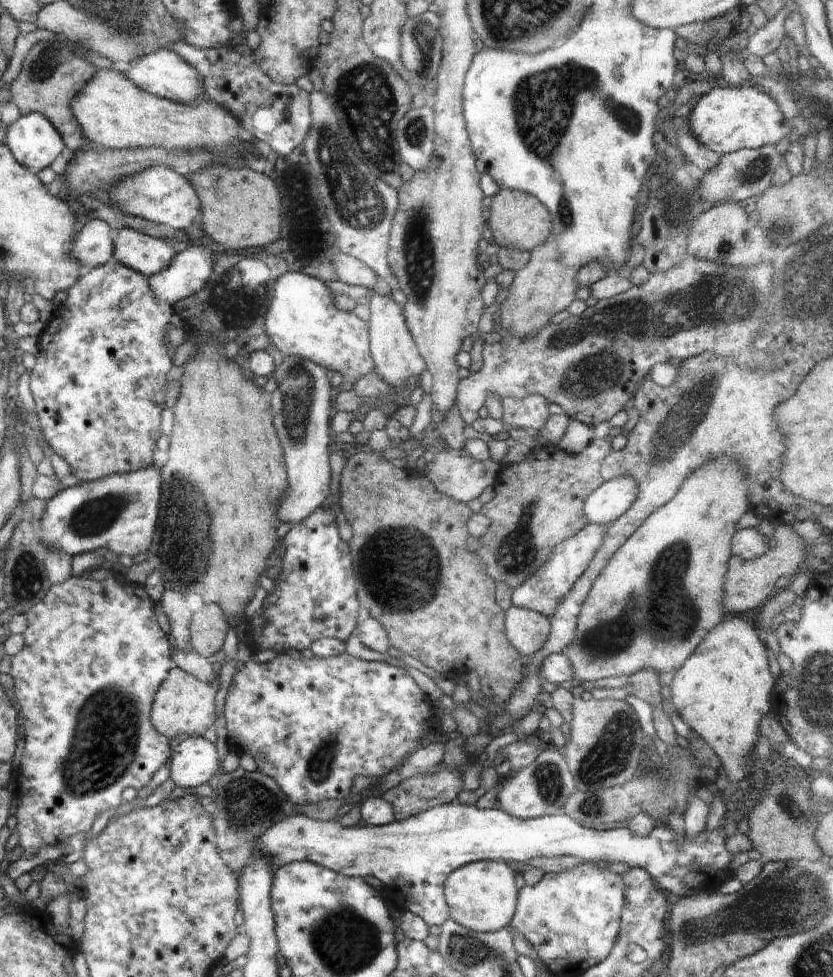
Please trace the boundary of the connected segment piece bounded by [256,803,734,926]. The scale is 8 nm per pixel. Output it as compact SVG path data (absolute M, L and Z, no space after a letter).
M448 803L430 808L426 812L420 812L416 816L410 816L406 820L395 820L390 824L380 826L360 824L344 827L338 821L317 821L301 813L286 816L262 832L260 840L256 842L256 854L264 856L274 870L291 862L306 861L346 877L374 876L384 886L400 891L402 908L420 916L428 926L442 926L449 917L449 908L444 898L446 878L451 872L465 864L485 860L528 863L535 856L574 856L582 858L584 862L622 862L628 864L631 869L646 869L657 884L657 888L663 890L671 900L693 897L698 893L714 893L718 890L718 882L722 880L722 872L726 868L731 868L734 858L734 855L725 846L727 837L724 828L716 828L716 830L704 828L702 832L698 832L692 838L688 838L685 833L682 835L684 838L680 838L680 835L677 835L668 823L660 824L658 822L650 834L636 836L626 825L597 829L582 827L564 812L533 819L521 819L511 817L500 808L479 809L465 804Z

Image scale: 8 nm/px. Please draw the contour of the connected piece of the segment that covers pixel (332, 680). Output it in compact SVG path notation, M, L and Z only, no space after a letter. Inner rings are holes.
M286 652L277 653L275 658L269 662L256 662L254 658L250 657L240 666L240 670L233 676L233 682L225 698L224 718L226 718L227 736L232 746L240 754L250 754L256 762L257 771L268 776L268 778L273 778L282 792L286 794L286 798L298 808L304 806L304 804L316 804L316 802L323 800L344 799L350 794L350 788L352 788L352 782L354 782L356 776L380 779L394 770L400 762L404 763L410 757L410 754L415 752L421 742L420 740L424 738L424 734L435 723L434 718L430 718L428 702L424 702L425 696L422 689L418 687L406 670L389 665L386 662L365 661L347 652L340 654L340 656L334 656L334 658L320 658L316 655L312 658L305 658Z

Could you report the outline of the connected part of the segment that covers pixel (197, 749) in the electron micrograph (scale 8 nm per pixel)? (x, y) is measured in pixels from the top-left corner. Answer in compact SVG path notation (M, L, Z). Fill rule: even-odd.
M186 736L173 752L169 778L175 786L188 791L221 772L215 743L210 742L207 737Z

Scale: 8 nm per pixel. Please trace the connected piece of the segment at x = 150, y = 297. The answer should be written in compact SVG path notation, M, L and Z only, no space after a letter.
M111 261L97 266L96 269L89 269L85 275L78 277L76 284L67 291L66 300L56 307L53 320L46 324L46 329L38 337L39 351L35 356L36 364L30 374L30 390L42 429L43 440L71 466L71 474L83 482L100 480L100 478L115 474L133 473L152 466L156 441L163 434L161 431L162 410L167 408L164 402L166 374L172 368L172 355L170 355L169 348L162 342L162 336L164 336L166 324L170 322L173 313L172 306L168 302L158 300L158 296L152 292L149 277L122 263Z

